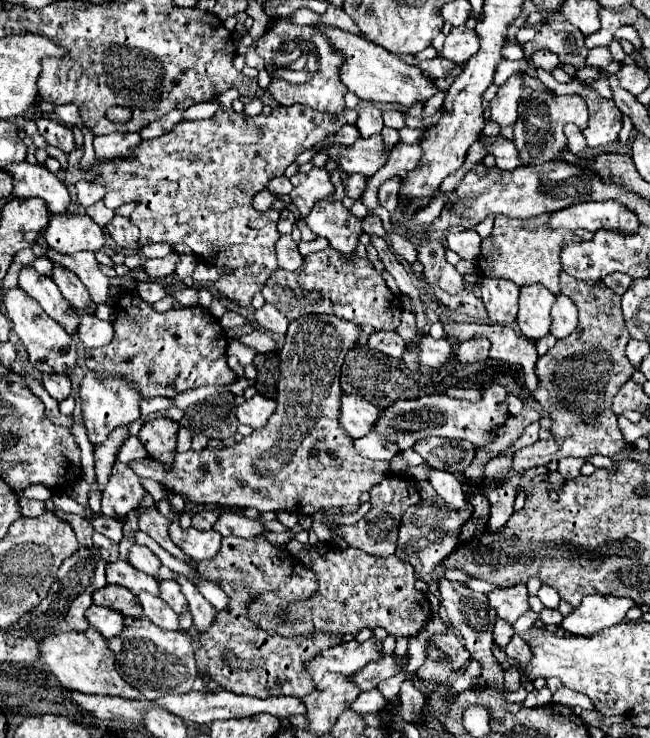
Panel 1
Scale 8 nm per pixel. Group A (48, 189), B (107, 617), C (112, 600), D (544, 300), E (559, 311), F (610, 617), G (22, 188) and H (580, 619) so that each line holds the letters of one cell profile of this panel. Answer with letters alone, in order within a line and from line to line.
A G
B
C
D
E
F H

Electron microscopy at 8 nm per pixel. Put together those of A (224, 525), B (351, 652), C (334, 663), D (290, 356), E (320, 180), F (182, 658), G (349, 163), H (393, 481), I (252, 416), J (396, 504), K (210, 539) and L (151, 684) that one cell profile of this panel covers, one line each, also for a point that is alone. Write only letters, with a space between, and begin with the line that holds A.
A
B C
D
E
F L
G
H J
I
K

